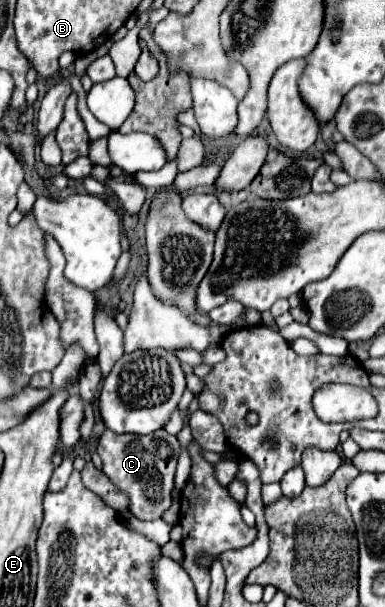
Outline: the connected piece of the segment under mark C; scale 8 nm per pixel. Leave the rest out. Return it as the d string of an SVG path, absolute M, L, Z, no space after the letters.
M106 429L96 447L102 459L102 473L130 497L130 513L140 521L156 521L170 507L170 493L174 487L176 463L180 457L180 443L174 435L158 429L148 435L114 433Z

